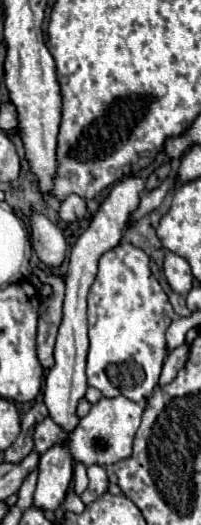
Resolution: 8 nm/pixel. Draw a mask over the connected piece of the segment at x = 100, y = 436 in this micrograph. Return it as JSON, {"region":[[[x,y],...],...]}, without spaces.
{"region":[[[101,398],[95,406],[91,406],[91,440],[69,440],[73,458],[85,466],[107,466],[127,458],[131,454],[135,432],[141,424],[141,412],[141,406],[129,398]]]}

